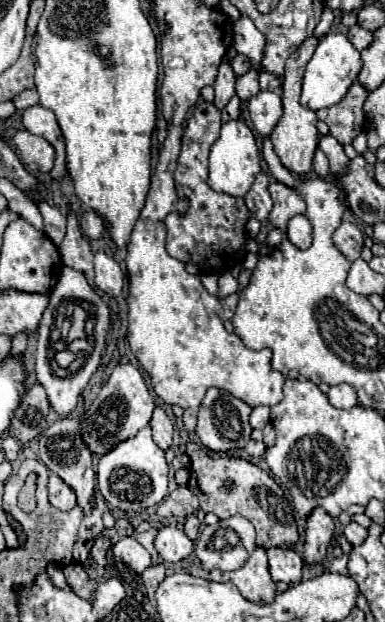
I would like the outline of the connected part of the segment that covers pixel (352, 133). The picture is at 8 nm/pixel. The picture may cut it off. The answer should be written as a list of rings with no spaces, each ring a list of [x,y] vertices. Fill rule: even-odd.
[[[354,82],[348,90],[348,94],[330,108],[318,110],[318,118],[324,120],[330,128],[330,134],[340,142],[348,144],[352,142],[362,130],[364,130],[364,102],[366,102],[368,90],[360,84]]]

